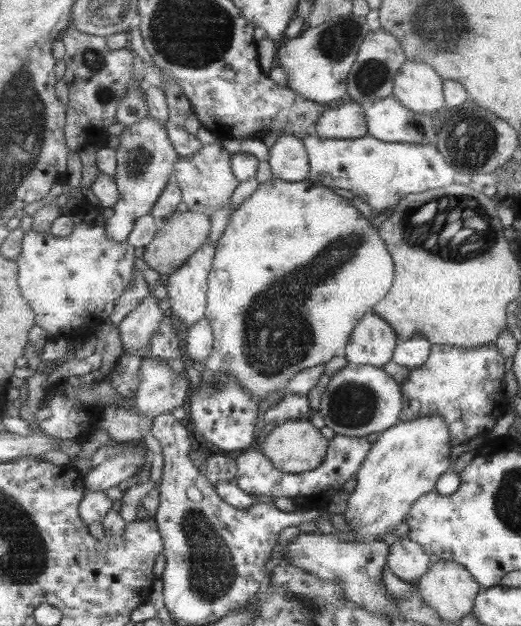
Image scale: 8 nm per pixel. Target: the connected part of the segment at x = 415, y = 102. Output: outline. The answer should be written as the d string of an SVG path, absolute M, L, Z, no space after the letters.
M410 59L396 75L393 95L406 108L430 114L448 105L444 100L444 81L432 65Z

